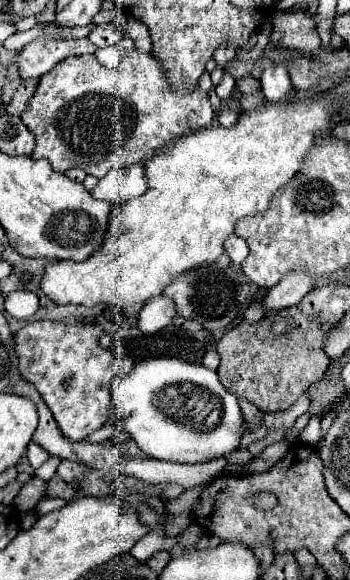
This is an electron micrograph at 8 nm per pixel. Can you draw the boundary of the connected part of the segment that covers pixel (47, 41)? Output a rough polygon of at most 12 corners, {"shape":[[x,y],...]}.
{"shape":[[38,37],[18,51],[22,81],[66,57],[92,55],[88,37]]}

